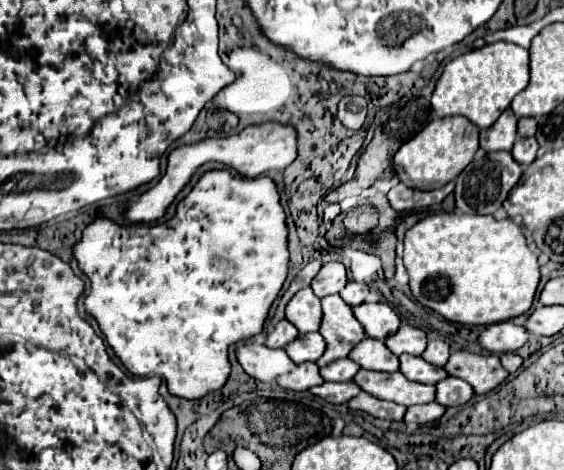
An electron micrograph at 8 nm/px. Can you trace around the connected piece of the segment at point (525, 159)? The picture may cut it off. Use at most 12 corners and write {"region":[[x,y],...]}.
{"region":[[518,138],[512,156],[522,168],[536,158],[536,138]]}

